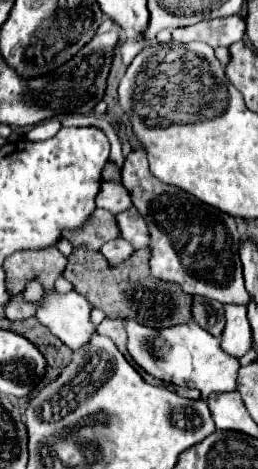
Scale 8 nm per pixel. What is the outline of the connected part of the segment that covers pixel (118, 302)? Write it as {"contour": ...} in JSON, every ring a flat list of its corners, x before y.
{"contour":[[75,247,65,267,67,281,85,295,85,299,105,313,109,319,133,319,149,327,171,327,191,319,191,295,181,291,179,285,157,281,149,271,149,249,135,251,125,263,109,265,101,253]]}

